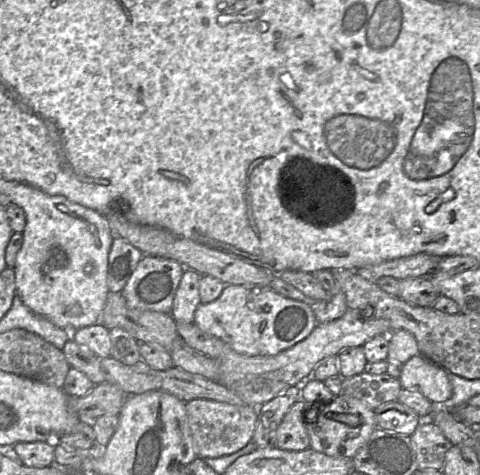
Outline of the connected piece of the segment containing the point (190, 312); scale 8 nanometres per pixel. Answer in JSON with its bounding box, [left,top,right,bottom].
[171,269,202,323]

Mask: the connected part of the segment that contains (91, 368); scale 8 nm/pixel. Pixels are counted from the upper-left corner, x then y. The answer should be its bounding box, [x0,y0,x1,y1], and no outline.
[62,339,106,385]

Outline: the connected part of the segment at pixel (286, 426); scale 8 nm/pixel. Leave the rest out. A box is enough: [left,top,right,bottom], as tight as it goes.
[276,398,310,451]

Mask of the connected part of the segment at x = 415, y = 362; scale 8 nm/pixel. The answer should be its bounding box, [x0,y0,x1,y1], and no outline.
[398,354,452,407]

